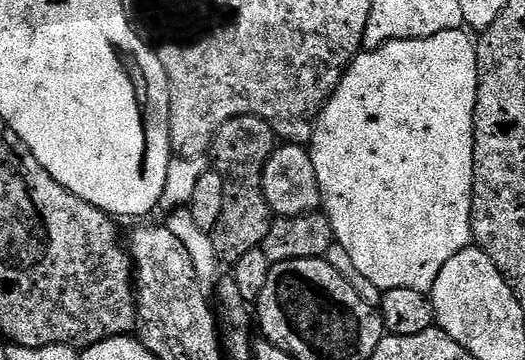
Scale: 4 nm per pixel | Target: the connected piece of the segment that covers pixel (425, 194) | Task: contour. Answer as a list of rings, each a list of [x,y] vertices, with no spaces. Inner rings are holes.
[[[455,28],[439,32],[430,38],[391,40],[380,48],[361,50],[354,57],[352,65],[345,70],[340,85],[332,91],[332,97],[316,119],[310,151],[314,162],[314,174],[318,174],[322,211],[328,217],[335,243],[340,244],[342,250],[346,250],[346,254],[350,254],[350,262],[354,262],[355,268],[364,277],[370,278],[370,282],[374,282],[374,286],[378,286],[381,293],[403,288],[418,290],[425,294],[431,293],[438,274],[442,274],[442,266],[450,262],[454,254],[473,243],[474,118],[479,81],[476,40],[467,31]]]

